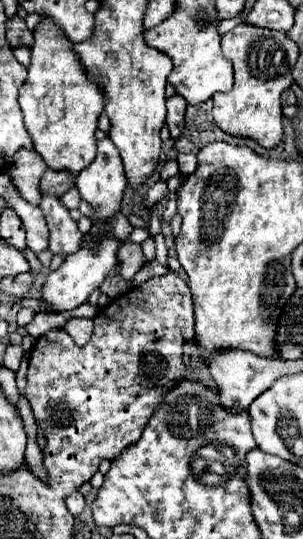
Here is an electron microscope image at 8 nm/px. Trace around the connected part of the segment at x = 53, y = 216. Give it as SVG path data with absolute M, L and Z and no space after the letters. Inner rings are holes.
M44 195L40 201L40 209L44 211L48 229L50 229L50 245L48 251L52 255L72 255L82 247L82 233L76 227L76 221L68 215L68 209L60 203L58 197Z

